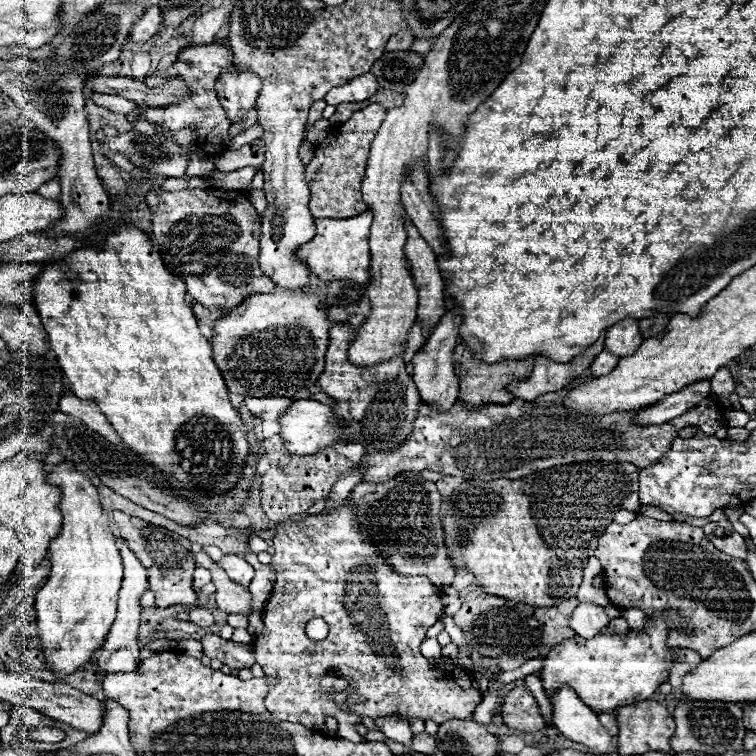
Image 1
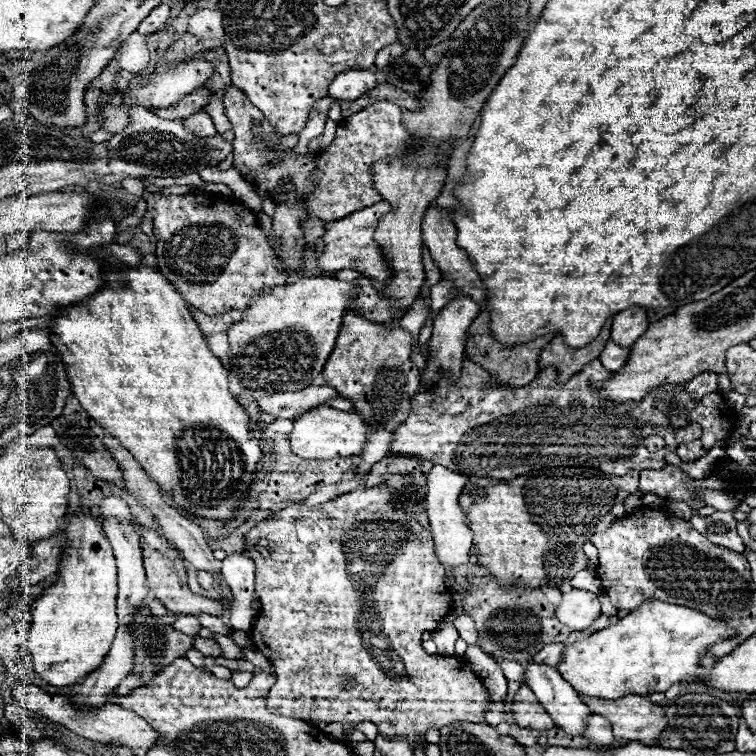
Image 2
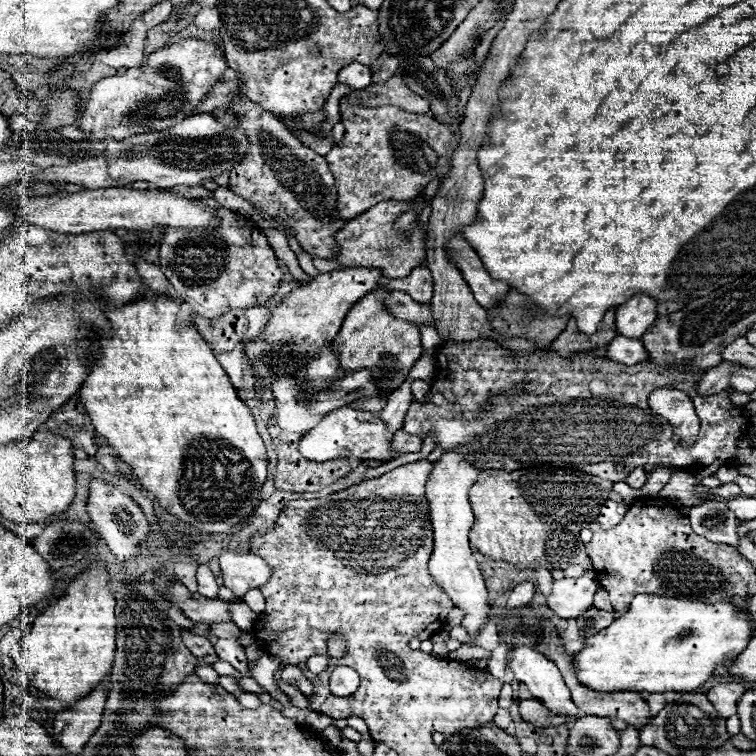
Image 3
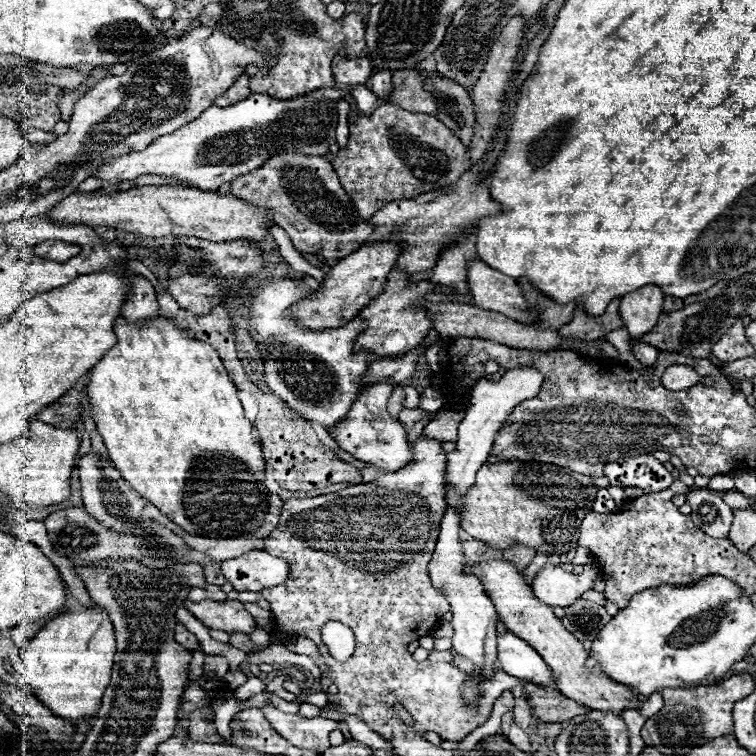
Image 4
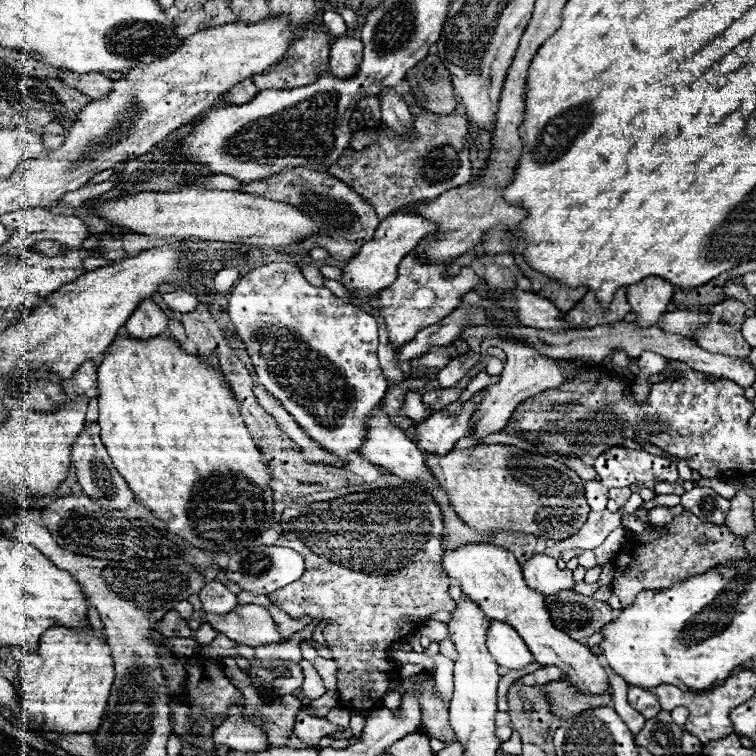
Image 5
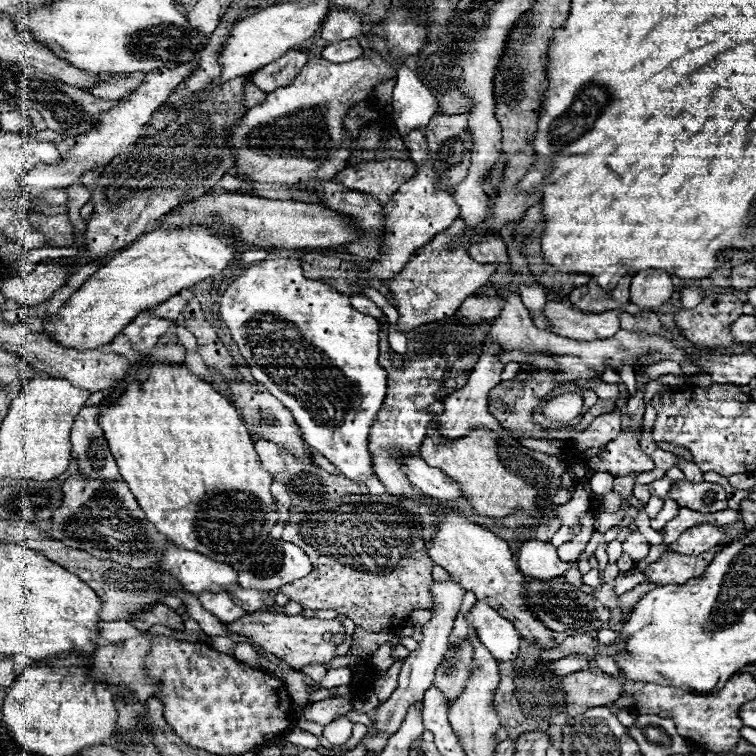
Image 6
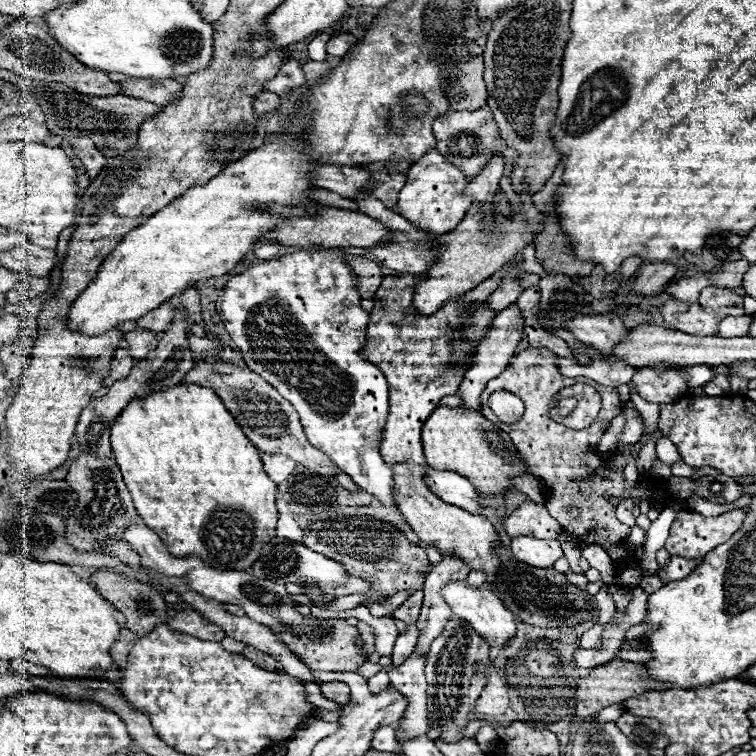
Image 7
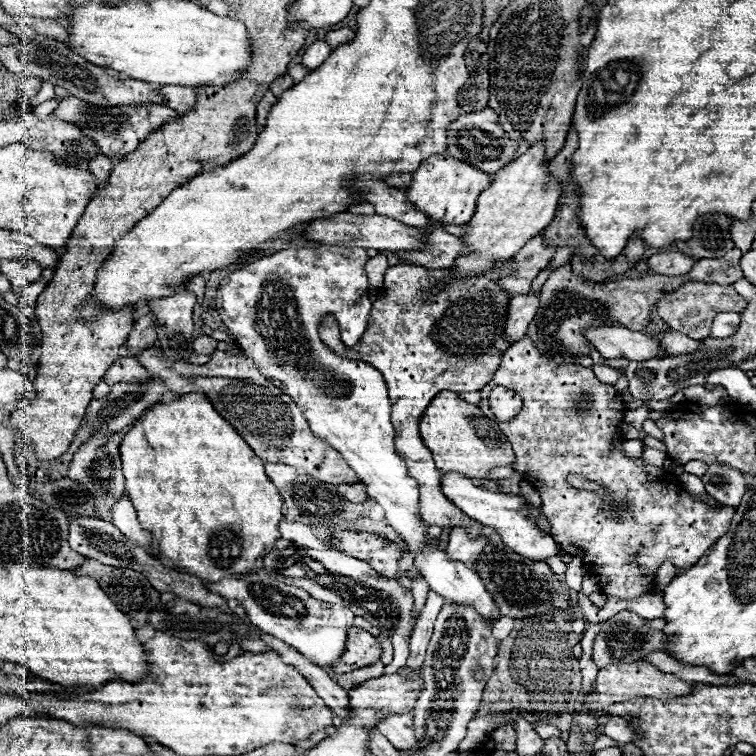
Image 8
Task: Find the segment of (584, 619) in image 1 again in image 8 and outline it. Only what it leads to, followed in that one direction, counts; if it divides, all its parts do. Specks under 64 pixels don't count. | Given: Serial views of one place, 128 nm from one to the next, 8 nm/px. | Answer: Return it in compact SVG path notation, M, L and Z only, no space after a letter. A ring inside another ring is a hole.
M448 472L442 476L442 492L468 518L482 522L484 526L492 526L500 534L502 542L508 548L512 548L516 554L520 554L524 558L532 558L532 560L542 560L542 562L560 554L560 546L556 546L554 538L544 534L538 528L538 520L536 520L538 512L532 510L528 504L524 504L522 496L512 496L512 494L504 494L504 492L488 492L480 486L474 486L470 478L466 478L458 472Z

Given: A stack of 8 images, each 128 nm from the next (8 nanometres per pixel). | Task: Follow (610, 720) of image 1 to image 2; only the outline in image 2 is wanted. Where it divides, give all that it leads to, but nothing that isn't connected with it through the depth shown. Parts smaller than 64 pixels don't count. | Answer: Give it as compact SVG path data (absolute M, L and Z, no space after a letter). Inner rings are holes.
M592 714L592 718L588 718L588 728L586 728L586 732L584 732L584 738L586 738L588 742L600 744L600 746L608 746L608 744L614 742L612 724L610 724L604 716Z

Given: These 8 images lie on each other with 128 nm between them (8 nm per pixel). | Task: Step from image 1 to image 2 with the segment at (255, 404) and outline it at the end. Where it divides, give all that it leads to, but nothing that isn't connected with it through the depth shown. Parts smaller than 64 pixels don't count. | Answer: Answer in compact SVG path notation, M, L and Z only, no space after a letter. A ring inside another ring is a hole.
M308 386L298 392L278 392L272 396L264 396L258 400L260 412L268 412L274 418L294 420L296 416L322 406L328 398L336 398L336 390L330 386Z

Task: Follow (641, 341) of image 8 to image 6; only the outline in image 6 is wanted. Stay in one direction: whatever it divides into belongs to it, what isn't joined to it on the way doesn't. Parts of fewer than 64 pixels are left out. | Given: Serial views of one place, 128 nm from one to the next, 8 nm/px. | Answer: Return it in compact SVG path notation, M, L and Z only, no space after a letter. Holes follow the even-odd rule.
M546 302L542 310L544 318L550 324L550 332L572 338L572 340L604 340L612 338L616 330L620 330L620 312L604 312L604 314L582 314L562 304L562 302Z

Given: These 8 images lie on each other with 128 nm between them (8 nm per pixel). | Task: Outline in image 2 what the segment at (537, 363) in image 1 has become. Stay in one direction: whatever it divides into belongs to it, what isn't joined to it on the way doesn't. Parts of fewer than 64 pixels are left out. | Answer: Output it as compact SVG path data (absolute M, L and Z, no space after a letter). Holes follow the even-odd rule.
M612 318L606 320L600 336L590 342L588 346L580 348L580 350L574 350L574 348L568 348L560 336L556 336L542 352L540 352L540 358L538 358L538 368L544 370L548 366L556 366L556 372L558 372L558 382L566 382L572 374L580 372L588 362L592 362L594 358L600 356L600 352L604 350L606 342L610 340L610 324L612 324Z

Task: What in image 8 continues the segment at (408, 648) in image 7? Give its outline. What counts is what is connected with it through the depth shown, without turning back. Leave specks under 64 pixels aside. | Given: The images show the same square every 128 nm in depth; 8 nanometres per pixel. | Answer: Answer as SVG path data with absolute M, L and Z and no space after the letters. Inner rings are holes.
M412 578L412 594L414 594L414 620L420 616L422 608L424 608L424 602L428 598L428 592L430 592L430 586L424 578Z

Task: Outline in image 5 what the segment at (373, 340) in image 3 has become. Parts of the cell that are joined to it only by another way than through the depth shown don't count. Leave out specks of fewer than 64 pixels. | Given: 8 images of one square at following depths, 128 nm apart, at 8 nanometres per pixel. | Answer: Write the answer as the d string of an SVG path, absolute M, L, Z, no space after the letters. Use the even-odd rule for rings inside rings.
M408 254L398 266L396 282L380 292L376 310L388 326L388 342L392 350L400 350L400 346L404 342L410 342L420 330L424 330L424 326L430 326L432 322L440 322L440 318L446 318L452 310L456 310L456 306L460 306L460 296L470 292L480 282L472 268L462 268L460 274L450 280L446 280L444 270L446 264L424 266L414 258L414 254Z

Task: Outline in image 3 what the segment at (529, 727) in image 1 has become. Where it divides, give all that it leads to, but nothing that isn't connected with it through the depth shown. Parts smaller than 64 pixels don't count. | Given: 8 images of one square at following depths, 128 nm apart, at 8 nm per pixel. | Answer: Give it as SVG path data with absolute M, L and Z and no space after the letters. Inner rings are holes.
M520 686L520 716L522 716L522 720L526 720L538 728L550 728L550 726L574 722L568 716L552 714L540 700L532 698L532 694L528 692L526 686Z

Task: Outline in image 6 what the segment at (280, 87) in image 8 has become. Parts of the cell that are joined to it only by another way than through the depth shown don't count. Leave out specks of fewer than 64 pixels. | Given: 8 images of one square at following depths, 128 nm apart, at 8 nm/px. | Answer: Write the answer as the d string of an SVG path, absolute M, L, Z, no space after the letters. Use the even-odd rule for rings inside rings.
M290 50L282 58L278 58L276 62L258 70L252 76L252 82L264 92L272 92L280 86L292 84L306 62L308 62L308 54L304 54L300 50Z

